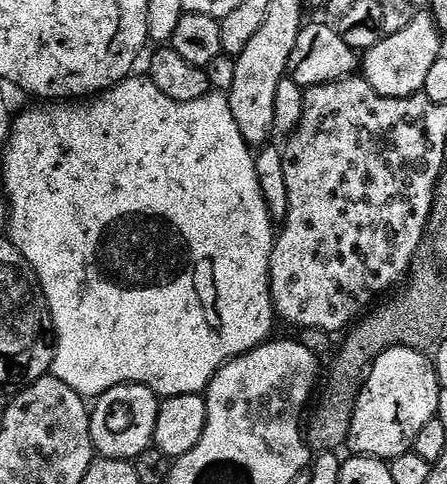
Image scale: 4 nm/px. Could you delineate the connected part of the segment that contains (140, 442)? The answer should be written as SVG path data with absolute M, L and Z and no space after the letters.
M118 385L105 391L91 409L91 442L98 456L134 462L152 448L161 401L144 385Z

